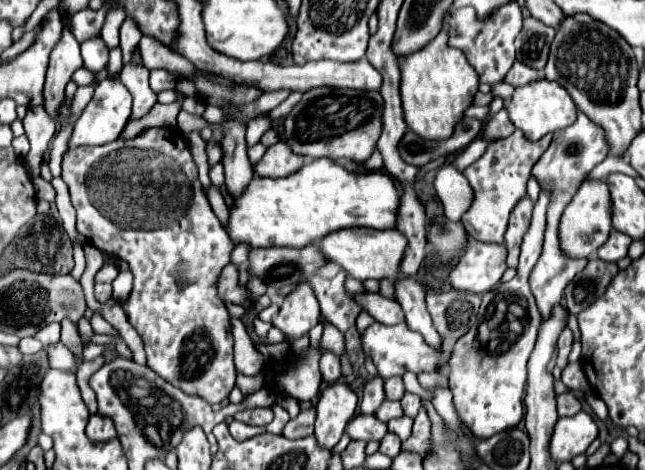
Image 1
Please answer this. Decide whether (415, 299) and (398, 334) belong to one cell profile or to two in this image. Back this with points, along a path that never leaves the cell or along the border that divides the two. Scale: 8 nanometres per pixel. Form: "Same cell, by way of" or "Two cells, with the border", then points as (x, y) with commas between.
Two cells, with the border (405, 322), (413, 331), (421, 333), (425, 338), (426, 344), (439, 351), (444, 346)

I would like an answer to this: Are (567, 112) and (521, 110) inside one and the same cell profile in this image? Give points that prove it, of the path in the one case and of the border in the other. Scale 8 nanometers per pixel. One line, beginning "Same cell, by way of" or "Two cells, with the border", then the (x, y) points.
Same cell, by way of (544, 106)

